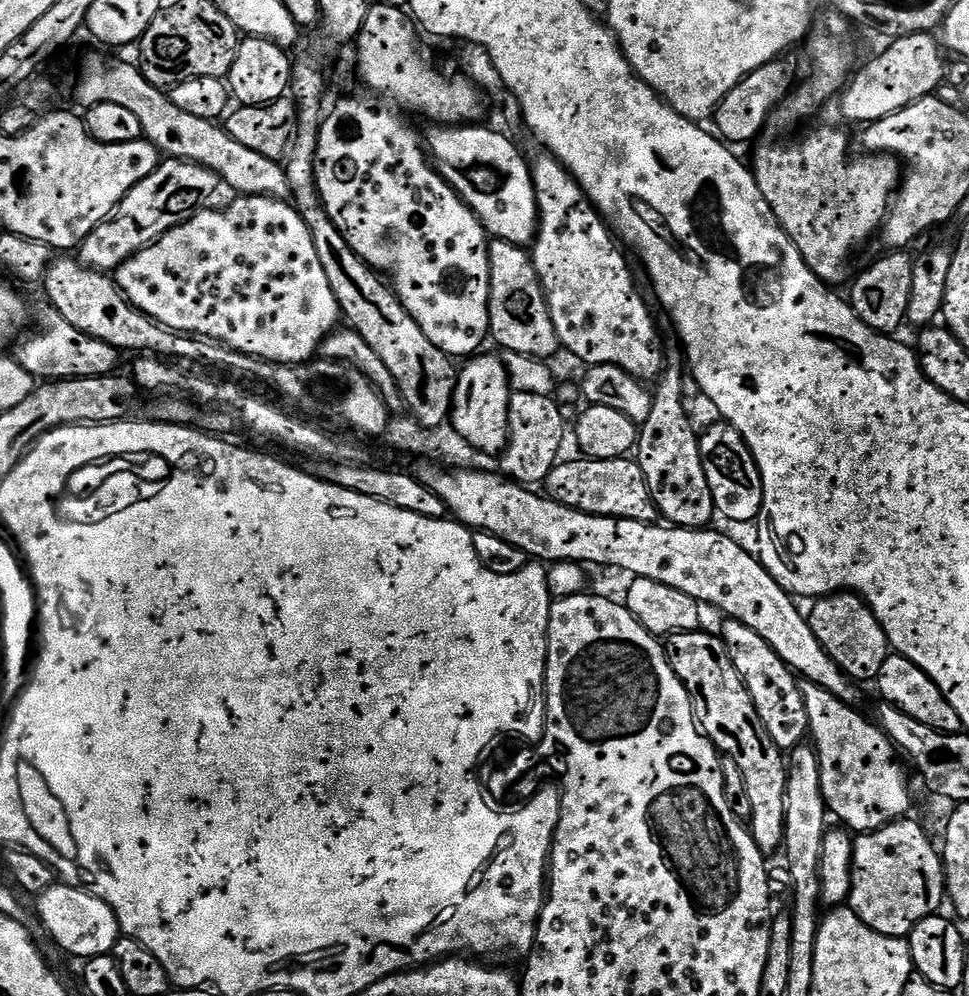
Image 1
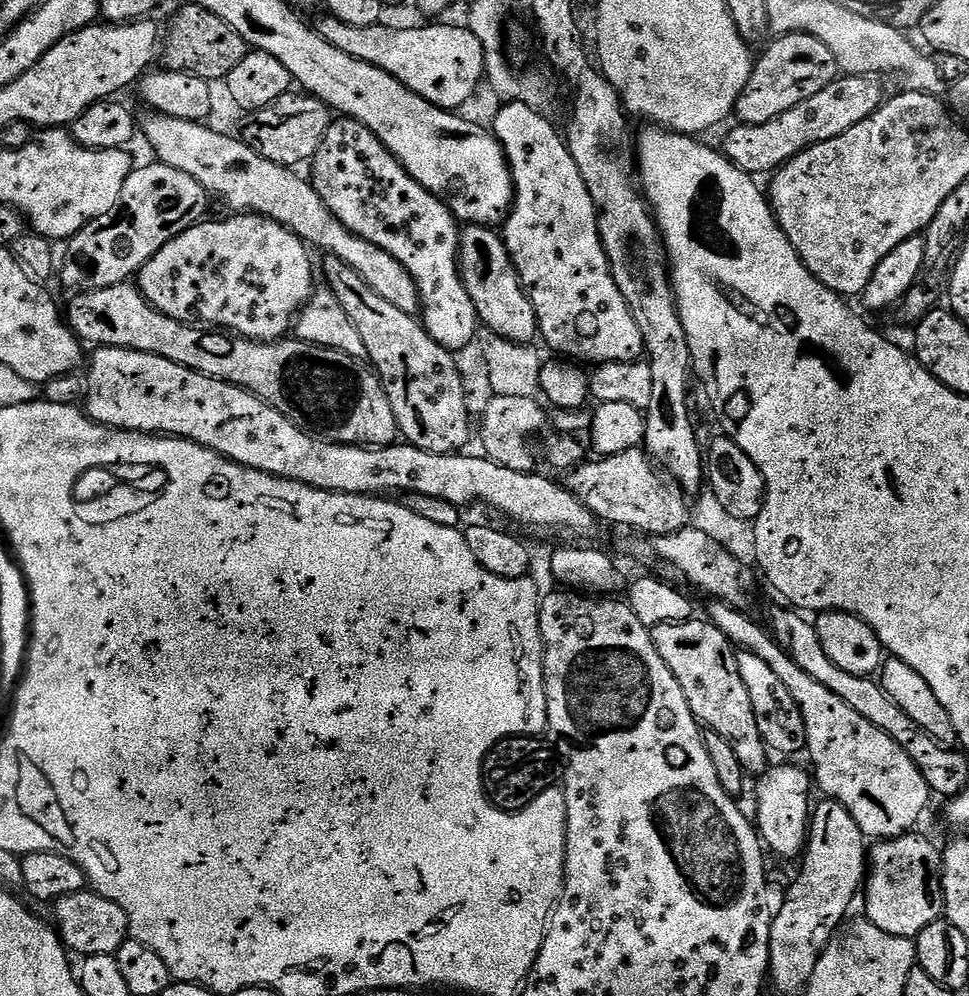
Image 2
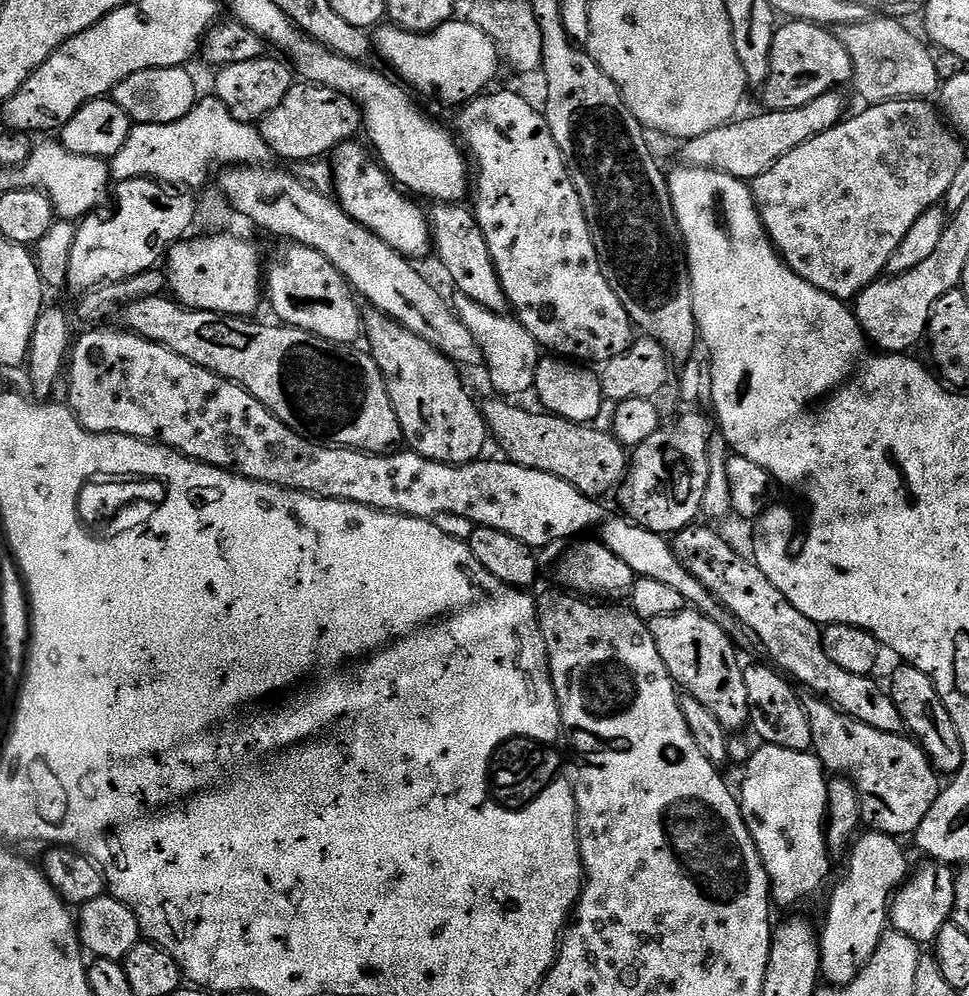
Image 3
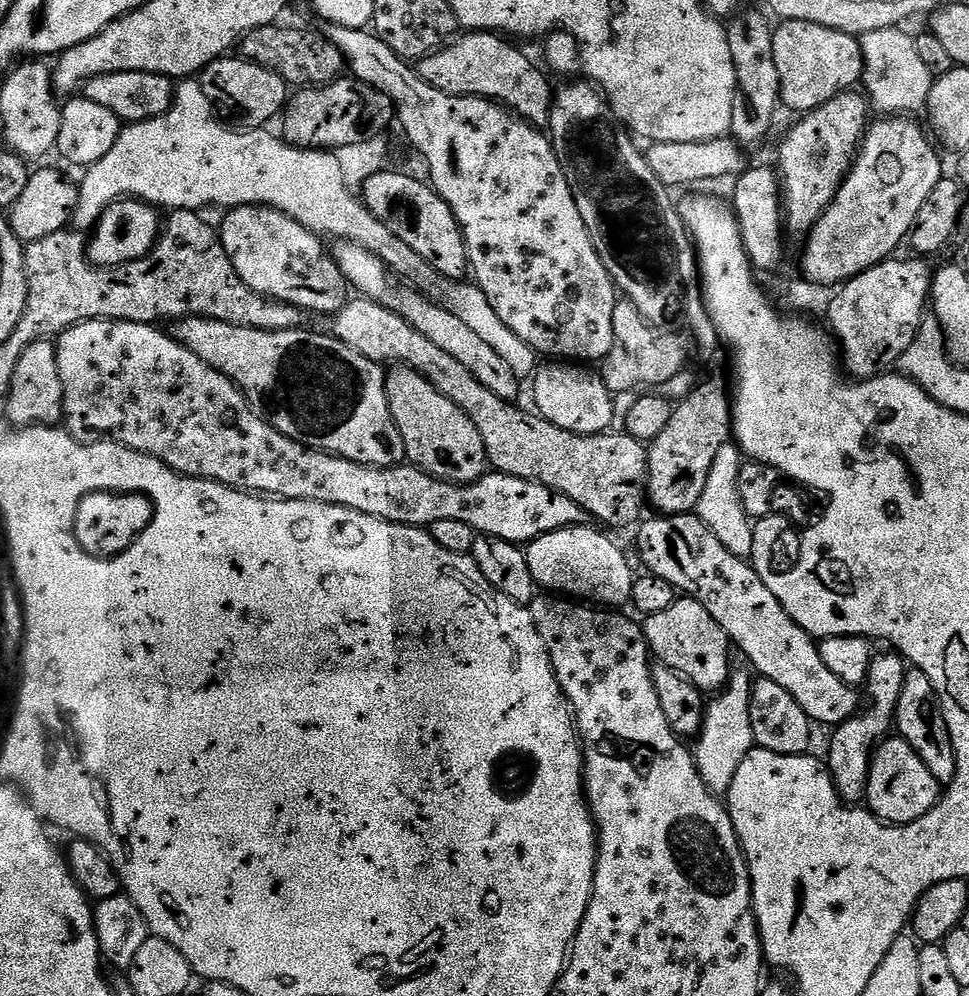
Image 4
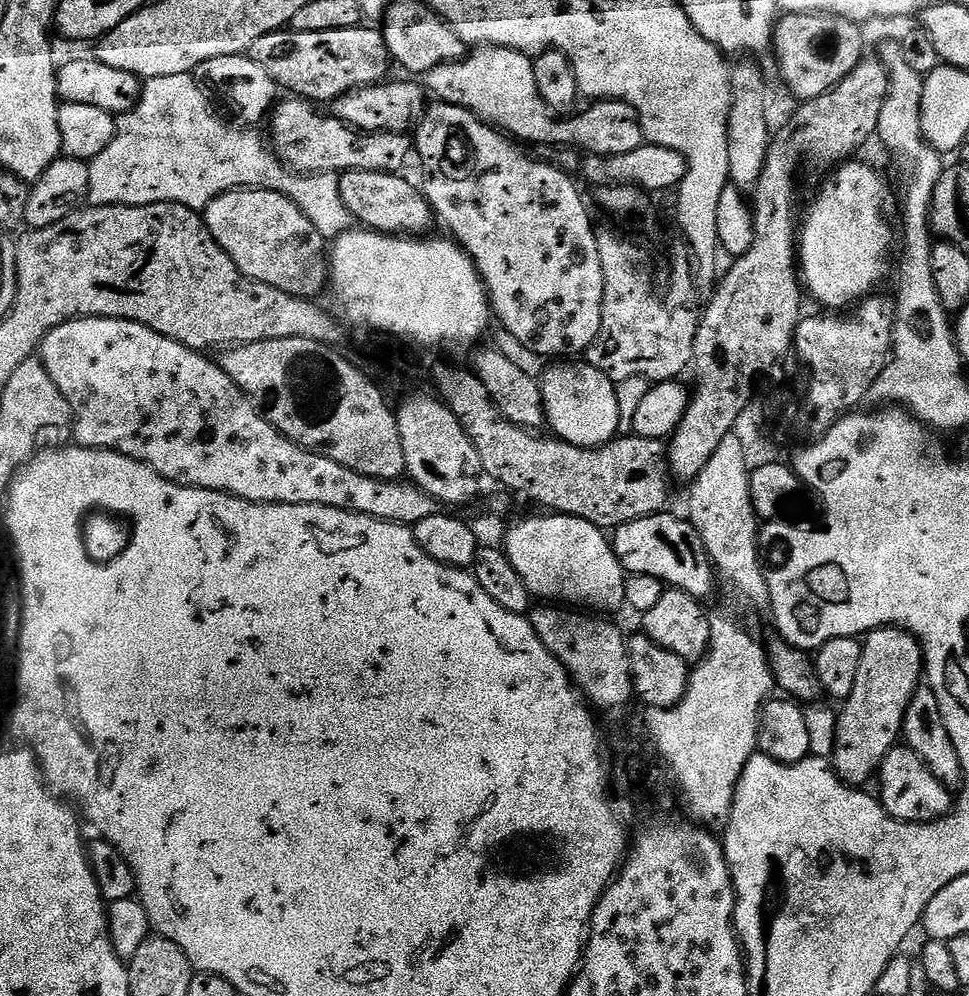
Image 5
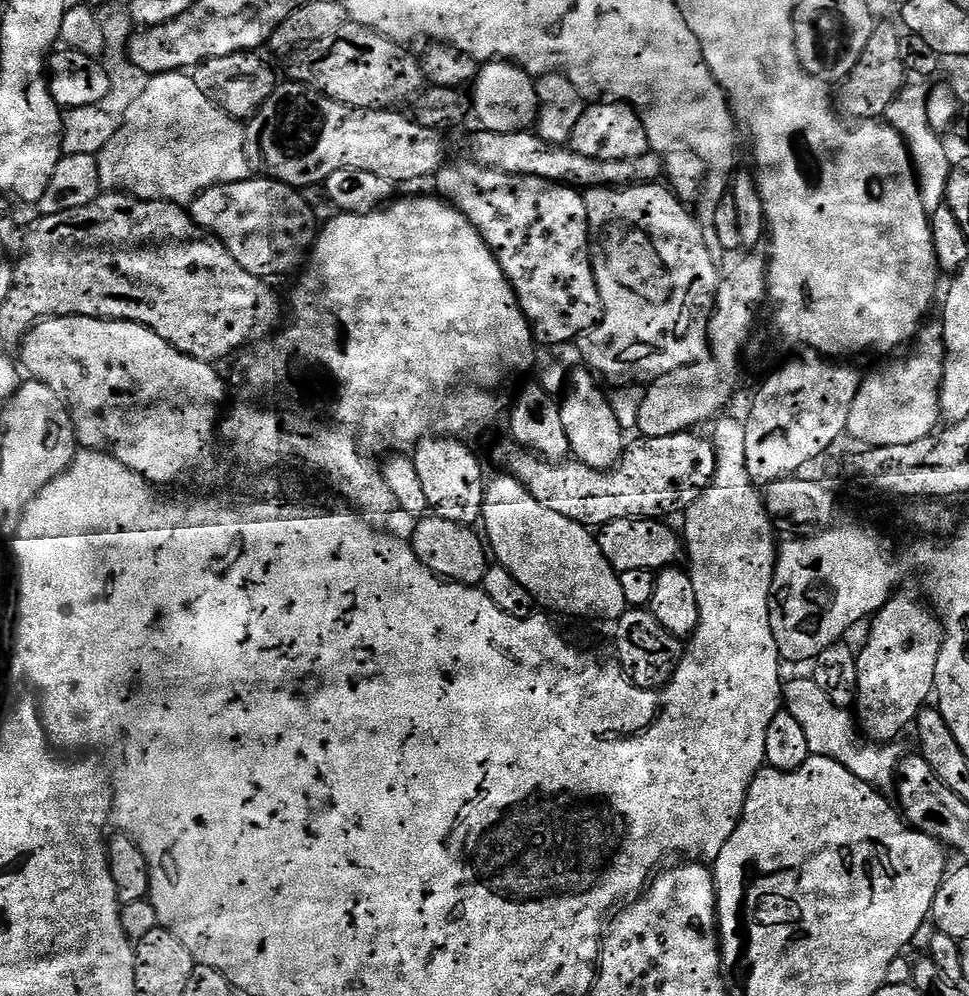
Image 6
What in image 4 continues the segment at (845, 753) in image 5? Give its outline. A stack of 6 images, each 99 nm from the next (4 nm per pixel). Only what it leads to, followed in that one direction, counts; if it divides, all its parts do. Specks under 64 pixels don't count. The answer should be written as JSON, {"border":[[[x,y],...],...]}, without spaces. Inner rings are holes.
{"border":[[[884,650],[881,654],[873,655],[870,662],[870,670],[866,681],[866,689],[868,688],[868,696],[863,701],[862,707],[855,716],[851,716],[846,722],[835,725],[832,741],[828,744],[828,760],[826,759],[826,767],[828,773],[832,776],[832,781],[836,787],[837,794],[844,801],[845,805],[856,806],[861,803],[868,795],[868,775],[870,774],[870,766],[872,765],[872,754],[876,751],[878,745],[889,735],[890,729],[893,727],[896,718],[896,707],[898,706],[898,698],[902,694],[902,682],[906,671],[906,661],[903,656],[892,650]]]}

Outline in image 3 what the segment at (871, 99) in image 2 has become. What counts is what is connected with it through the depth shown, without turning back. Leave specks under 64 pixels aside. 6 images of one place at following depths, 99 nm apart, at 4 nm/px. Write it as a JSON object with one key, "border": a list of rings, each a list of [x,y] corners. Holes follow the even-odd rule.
{"border":[[[833,90],[822,94],[822,98],[814,98],[814,102],[810,102],[806,106],[798,106],[794,110],[782,110],[781,112],[761,111],[761,116],[752,116],[749,120],[743,118],[737,119],[735,122],[729,122],[723,128],[715,128],[706,134],[702,134],[693,140],[683,141],[680,156],[685,165],[694,168],[709,168],[714,172],[725,172],[734,178],[751,182],[766,170],[770,170],[772,166],[780,158],[785,158],[786,154],[794,150],[795,147],[809,142],[816,135],[822,134],[824,131],[830,130],[845,119],[844,100],[840,97],[839,91]]]}

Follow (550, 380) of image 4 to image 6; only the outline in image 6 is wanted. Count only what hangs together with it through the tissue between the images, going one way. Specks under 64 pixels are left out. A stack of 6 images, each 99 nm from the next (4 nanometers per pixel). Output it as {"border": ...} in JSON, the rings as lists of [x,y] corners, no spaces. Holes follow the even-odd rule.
{"border":[[[579,367],[567,373],[566,391],[559,401],[562,426],[566,426],[566,438],[572,447],[571,455],[599,472],[611,470],[624,454],[626,429],[614,414],[611,399],[607,395],[604,397],[603,390],[596,385],[597,377],[587,367]]]}

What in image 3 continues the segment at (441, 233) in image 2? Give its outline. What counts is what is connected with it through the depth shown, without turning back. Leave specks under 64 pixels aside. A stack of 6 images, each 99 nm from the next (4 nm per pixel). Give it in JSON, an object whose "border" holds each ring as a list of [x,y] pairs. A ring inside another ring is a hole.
{"border":[[[360,142],[341,144],[336,149],[332,160],[332,176],[336,179],[335,199],[362,226],[366,226],[382,242],[386,242],[403,256],[429,255],[430,220],[418,205],[398,187],[395,180],[384,171],[384,165],[370,155],[369,149]]]}

